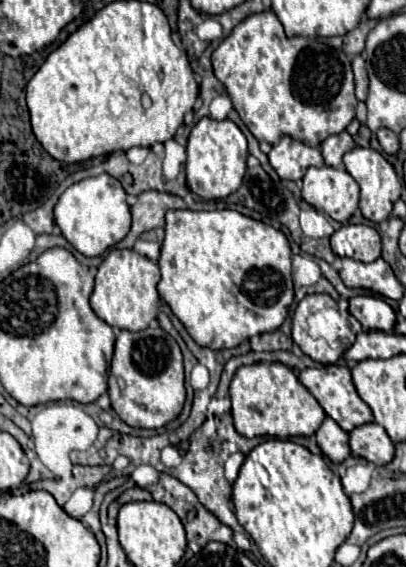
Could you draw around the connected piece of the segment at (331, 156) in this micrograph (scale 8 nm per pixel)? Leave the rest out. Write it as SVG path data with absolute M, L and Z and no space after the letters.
M347 131L343 133L337 133L337 135L331 135L327 137L323 143L321 143L321 155L323 155L323 161L325 165L329 167L339 167L343 161L341 157L351 151L355 147L351 135Z

